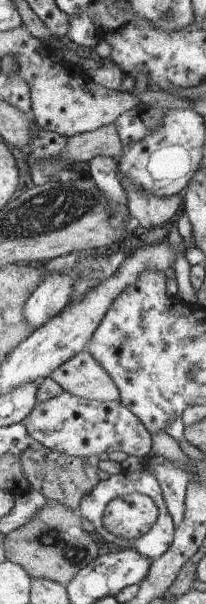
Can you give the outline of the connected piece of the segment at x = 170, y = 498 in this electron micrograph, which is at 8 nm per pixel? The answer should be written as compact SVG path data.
M151 455L146 458L147 470L152 472L161 483L162 490L166 496L167 509L170 510L176 525L181 524L185 513L186 487L190 482L189 474L177 466L171 464L153 464Z

